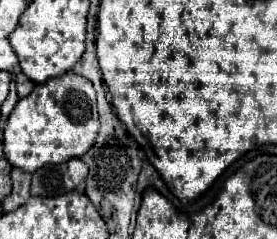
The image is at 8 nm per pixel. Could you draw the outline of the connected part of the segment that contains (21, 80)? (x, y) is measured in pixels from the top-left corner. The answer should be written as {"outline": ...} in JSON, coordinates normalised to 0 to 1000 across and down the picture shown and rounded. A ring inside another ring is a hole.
{"outline":[[[65,305],[58,314],[58,372],[65,372],[65,406],[94,406],[123,372],[123,347],[87,305]]]}

